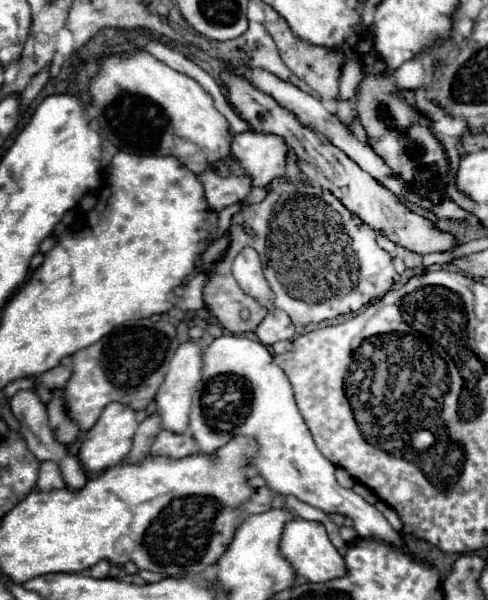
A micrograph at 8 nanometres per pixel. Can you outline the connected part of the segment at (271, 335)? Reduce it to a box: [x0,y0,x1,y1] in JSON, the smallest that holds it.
[255,309,295,345]

